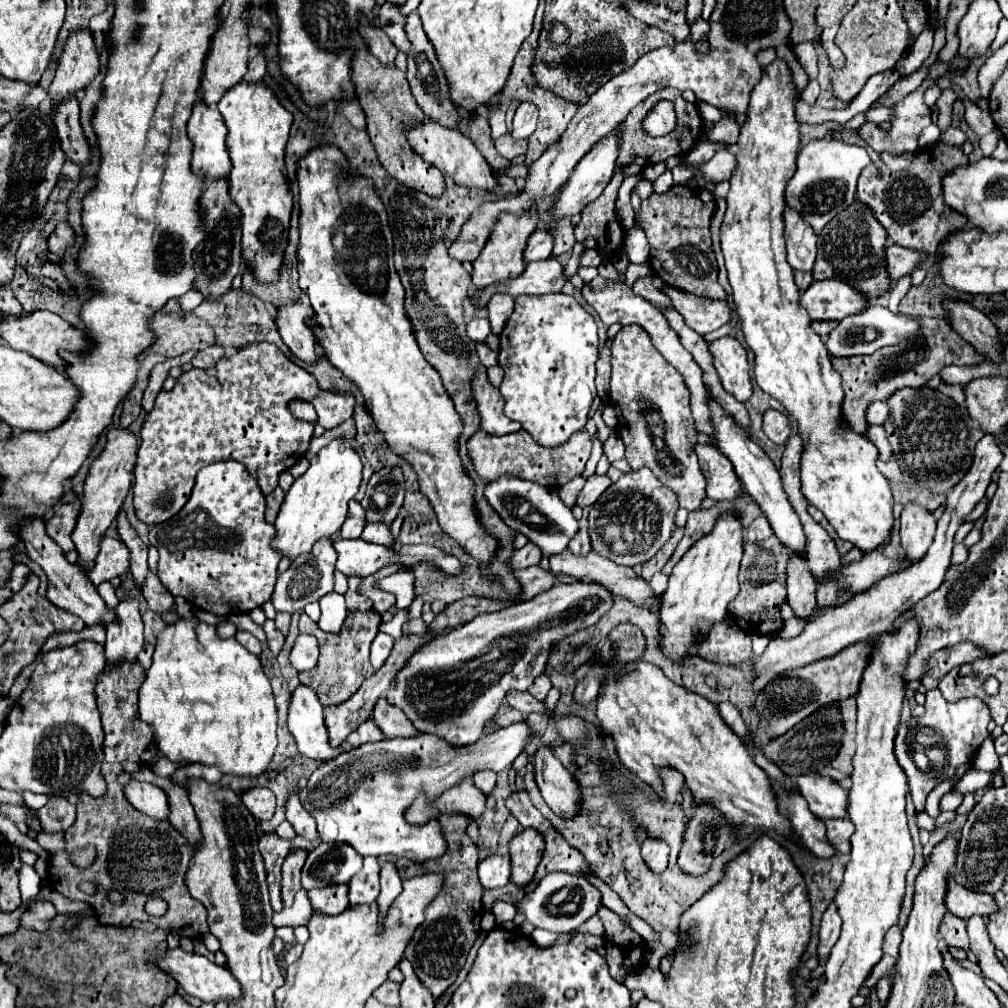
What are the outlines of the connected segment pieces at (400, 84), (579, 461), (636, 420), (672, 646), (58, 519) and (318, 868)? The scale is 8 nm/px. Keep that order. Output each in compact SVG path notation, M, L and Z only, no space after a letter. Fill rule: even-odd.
M363 47L355 53L351 77L353 77L355 89L357 89L357 99L367 115L369 139L377 151L381 165L401 185L405 185L413 191L421 191L429 197L441 197L445 193L445 179L443 179L441 171L435 171L433 167L429 167L407 141L407 131L411 127L417 127L423 121L423 111L417 105L411 89L409 89L405 73L399 69L383 67L371 55L371 51Z
M521 429L517 433L509 433L509 435L489 435L485 431L477 431L469 443L467 443L469 455L473 459L473 465L477 469L477 473L481 475L483 481L495 481L503 475L511 475L511 477L519 477L531 483L539 483L543 487L561 487L565 483L569 483L575 477L581 477L585 471L585 463L591 455L591 435L583 429L571 435L571 439L563 445L557 447L541 447L537 441L533 441L533 437Z
M639 325L623 327L615 335L611 367L609 399L619 419L617 431L625 443L627 463L633 471L649 467L655 477L677 495L681 507L697 511L705 497L705 477L695 455L697 429L689 403L691 391L685 379L651 345L647 333Z
M723 511L711 533L697 539L681 561L673 567L669 587L661 601L661 647L663 653L679 663L693 647L697 633L705 633L711 623L727 615L727 603L739 593L739 565L743 557L743 521L735 511Z
M73 499L71 503L59 503L55 507L53 517L45 523L47 535L63 549L63 553L75 549L71 543L71 531L75 527L77 515L79 515L79 499Z
M319 843L303 865L301 883L305 889L349 883L363 867L363 857L349 843Z

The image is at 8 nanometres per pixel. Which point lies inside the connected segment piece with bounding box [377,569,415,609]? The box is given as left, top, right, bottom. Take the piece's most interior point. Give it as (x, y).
(401, 585)

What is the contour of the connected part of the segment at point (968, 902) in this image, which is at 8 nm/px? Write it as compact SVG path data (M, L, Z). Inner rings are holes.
M949 879L945 903L947 903L949 913L953 913L961 919L969 919L973 915L987 919L989 915L993 915L997 911L997 903L991 895L967 891L965 887L959 887L953 879Z

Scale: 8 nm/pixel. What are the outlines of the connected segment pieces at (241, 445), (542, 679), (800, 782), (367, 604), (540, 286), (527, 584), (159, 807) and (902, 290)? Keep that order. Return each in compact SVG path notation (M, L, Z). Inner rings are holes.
M265 341L241 347L235 355L223 357L211 369L191 369L181 373L181 377L177 377L177 385L171 391L159 391L155 407L147 413L139 431L141 447L137 451L133 487L133 503L137 517L147 525L155 525L177 515L191 495L195 475L199 473L199 469L217 461L243 463L247 471L253 475L253 479L259 483L263 493L271 493L277 487L279 473L291 469L305 455L305 451L309 449L309 441L313 437L313 425L301 425L287 411L287 401L291 399L305 399L313 403L317 411L317 421L325 429L333 429L343 421L351 419L355 405L351 395L347 397L341 393L333 395L321 391L313 375L297 367L275 345Z
M541 673L541 675L535 679L535 683L529 687L529 693L531 693L537 701L543 701L545 695L549 693L549 689L551 689L551 681L549 681L549 677L547 677L545 673Z
M801 775L795 783L801 795L807 799L809 809L819 819L845 819L847 817L849 791L843 789L831 777Z
M351 579L351 583L349 583L347 607L349 607L349 609L371 609L371 601L367 601L367 597L359 593L359 589L355 587L355 581L357 581L357 579Z
M551 257L551 259L539 261L539 263L529 263L527 269L523 271L523 275L519 275L519 279L511 279L499 287L487 287L483 291L477 291L475 303L487 305L489 297L497 291L509 293L513 297L523 295L523 293L525 295L559 293L567 281L569 281L569 277L565 277L565 267L555 257Z
M531 565L525 569L517 569L515 577L521 581L523 585L523 595L519 601L527 601L531 597L535 597L539 591L547 591L547 587L555 585L557 575L549 569L543 569L541 565Z
M133 779L125 787L125 797L129 799L129 803L135 809L139 809L141 813L145 813L151 819L157 819L157 821L169 819L169 813L171 813L169 799L167 799L167 793L161 787Z
M905 275L905 277L901 277L897 283L895 283L895 287L893 287L893 291L891 291L891 295L887 297L887 307L891 309L891 311L895 311L897 313L897 305L899 305L901 299L907 294L907 291L911 288L911 275Z

